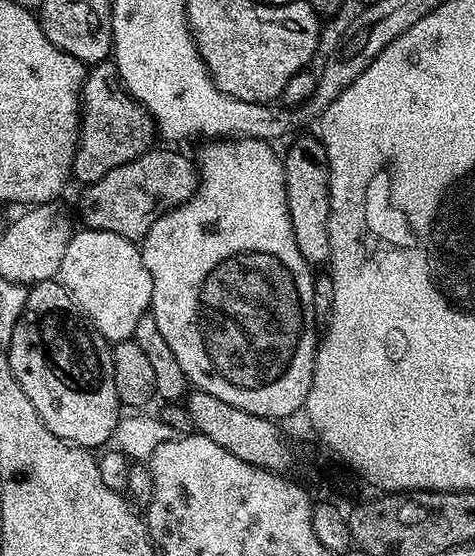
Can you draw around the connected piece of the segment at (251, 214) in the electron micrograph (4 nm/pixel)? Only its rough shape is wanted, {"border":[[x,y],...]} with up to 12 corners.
{"border":[[219,139],[141,242],[196,390],[307,404],[313,269],[268,142]]}

